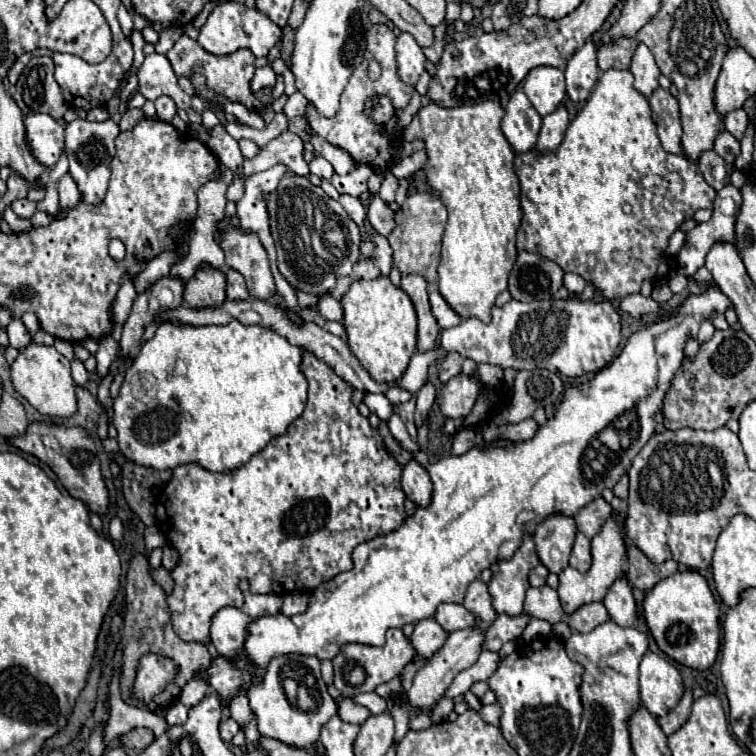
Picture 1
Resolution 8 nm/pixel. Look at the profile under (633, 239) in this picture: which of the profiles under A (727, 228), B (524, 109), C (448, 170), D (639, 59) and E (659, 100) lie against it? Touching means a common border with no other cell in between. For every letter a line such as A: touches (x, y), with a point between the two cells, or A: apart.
A: touches (713, 199)
B: touches (525, 151)
C: touches (519, 201)
D: touches (635, 87)
E: touches (657, 134)

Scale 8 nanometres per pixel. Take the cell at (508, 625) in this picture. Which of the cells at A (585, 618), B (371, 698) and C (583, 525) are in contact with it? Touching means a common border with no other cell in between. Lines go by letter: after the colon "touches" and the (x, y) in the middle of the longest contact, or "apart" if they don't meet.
A: apart
B: apart
C: apart

